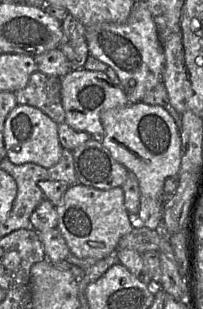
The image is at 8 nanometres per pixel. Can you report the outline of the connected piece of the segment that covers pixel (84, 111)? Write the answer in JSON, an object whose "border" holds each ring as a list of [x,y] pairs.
{"border":[[[85,69],[73,70],[61,78],[61,101],[65,112],[65,123],[76,131],[90,134],[92,138],[104,135],[101,121],[103,112],[126,106],[129,102],[120,85],[115,85],[103,72]]]}

